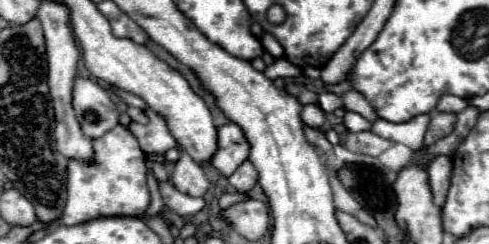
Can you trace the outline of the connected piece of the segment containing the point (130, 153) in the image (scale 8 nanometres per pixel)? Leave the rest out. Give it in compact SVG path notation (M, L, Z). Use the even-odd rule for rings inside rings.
M115 125L111 133L105 133L99 139L93 139L95 149L95 165L79 165L79 161L67 163L67 203L59 219L55 219L49 227L55 225L79 225L99 217L141 217L149 207L149 189L147 189L147 165L145 153L139 149L139 141L131 137L131 131L125 125Z

